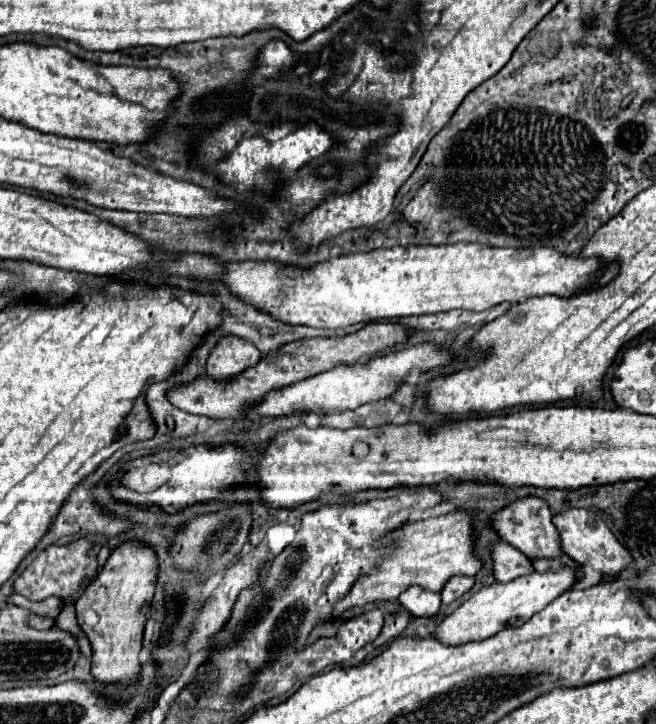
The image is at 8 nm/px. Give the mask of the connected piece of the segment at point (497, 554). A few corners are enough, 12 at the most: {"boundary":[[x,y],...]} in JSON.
{"boundary":[[492,543],[494,579],[508,583],[534,571],[508,543]]}

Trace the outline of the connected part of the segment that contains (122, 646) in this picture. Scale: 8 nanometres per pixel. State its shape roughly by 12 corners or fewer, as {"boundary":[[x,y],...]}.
{"boundary":[[120,543],[76,603],[98,681],[132,683],[156,551]]}

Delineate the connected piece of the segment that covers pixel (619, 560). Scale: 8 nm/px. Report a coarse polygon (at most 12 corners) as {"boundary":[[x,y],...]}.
{"boundary":[[590,509],[552,517],[560,549],[608,579],[628,551]]}

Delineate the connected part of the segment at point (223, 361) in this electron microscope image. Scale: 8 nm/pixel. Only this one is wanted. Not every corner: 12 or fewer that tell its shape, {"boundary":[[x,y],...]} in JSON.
{"boundary":[[236,335],[210,351],[206,371],[224,379],[260,361],[260,351]]}

